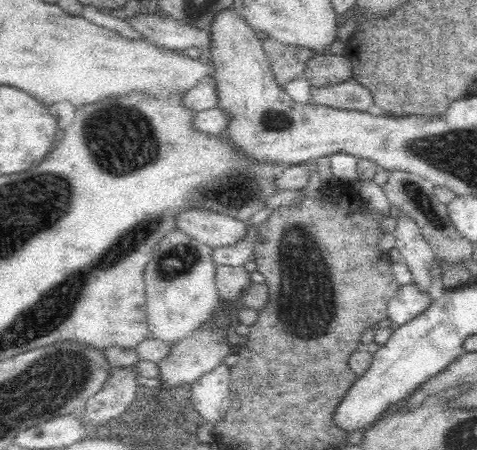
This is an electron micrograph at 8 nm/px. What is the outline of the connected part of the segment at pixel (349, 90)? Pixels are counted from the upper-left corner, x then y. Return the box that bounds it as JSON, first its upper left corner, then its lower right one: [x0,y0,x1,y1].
[310,77,374,112]

